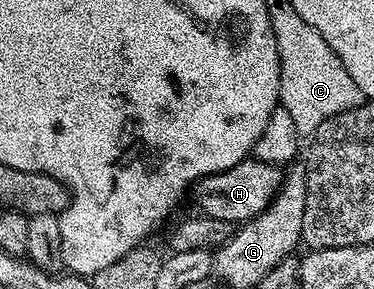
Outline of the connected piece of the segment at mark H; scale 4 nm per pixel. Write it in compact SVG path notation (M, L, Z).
M247 158L239 165L214 175L198 179L195 184L200 214L207 218L219 218L234 225L248 221L269 208L269 203L277 196L281 187L283 171L280 166L265 163L261 159Z

